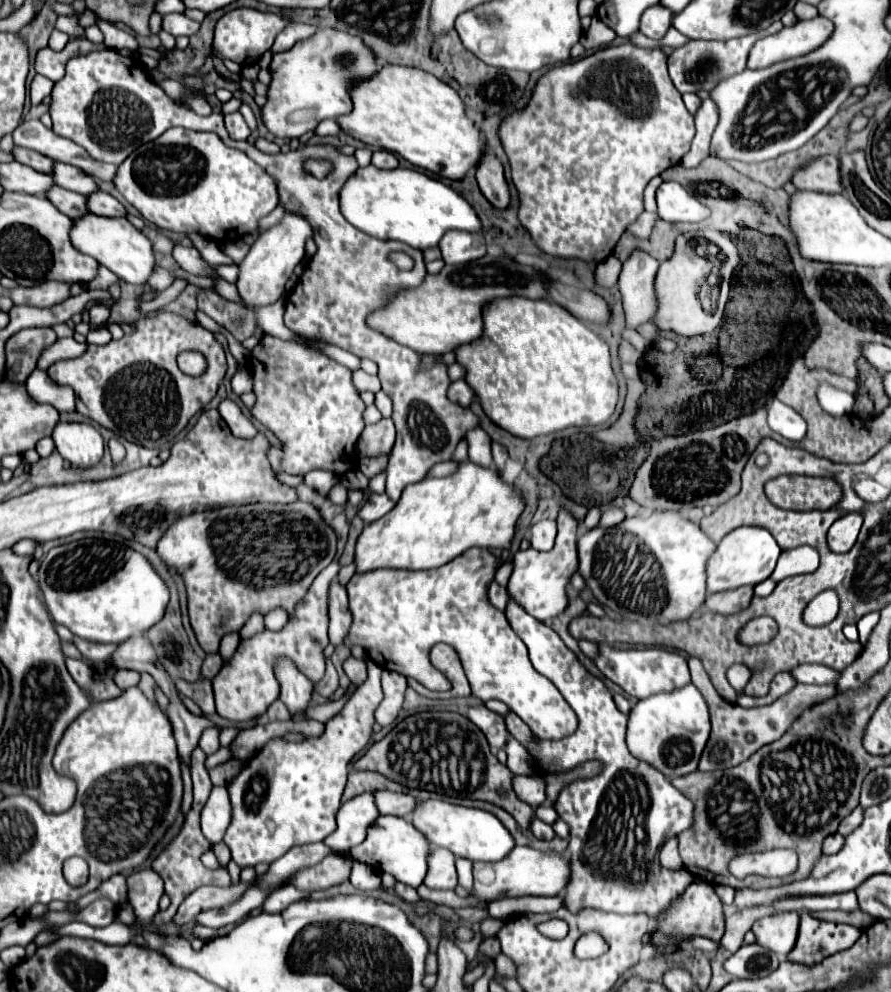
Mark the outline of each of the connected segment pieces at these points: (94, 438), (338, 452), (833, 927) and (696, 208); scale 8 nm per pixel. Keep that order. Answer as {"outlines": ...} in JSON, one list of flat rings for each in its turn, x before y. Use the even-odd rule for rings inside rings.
{"outlines":[[[59,422,53,440,57,452,71,464,81,470,93,468,103,458,103,438,89,424,65,424]],[[263,336,251,350,251,370,257,396,251,412,281,438,287,474,307,474,321,468,343,476,357,468,355,444,365,428,365,404,351,382,349,368,331,362,319,350,309,350,309,346]],[[801,912,801,926,795,948,789,952,787,960,795,964,815,964,823,958,847,950,857,942,861,936,859,928,853,928,849,924,835,924,835,922,823,922,813,918,809,912]],[[663,182,657,188,659,218,667,222,699,222,709,216,697,198,687,198,687,190,677,182]]]}

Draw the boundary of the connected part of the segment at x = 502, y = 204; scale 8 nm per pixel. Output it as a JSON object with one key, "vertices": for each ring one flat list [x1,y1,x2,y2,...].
{"vertices":[[485,150,477,164,477,182,483,192,483,196,495,206,495,208,507,208,509,204,509,188,503,176,503,166,501,162]]}

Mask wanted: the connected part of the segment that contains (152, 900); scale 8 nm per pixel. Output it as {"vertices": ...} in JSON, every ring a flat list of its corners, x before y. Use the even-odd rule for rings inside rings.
{"vertices":[[139,870,127,876,127,900,133,908,139,908,139,918,151,922,153,914,159,910,159,898,163,896,163,880,151,870]]}

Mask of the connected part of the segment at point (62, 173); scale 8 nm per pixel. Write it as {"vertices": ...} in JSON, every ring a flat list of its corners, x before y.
{"vertices":[[53,162,51,176,57,186,77,192,77,194,83,194,83,196,89,196,89,194,93,194,93,190,99,190,95,180,89,174,85,174,83,170,77,170,75,166,69,166,69,164]]}

